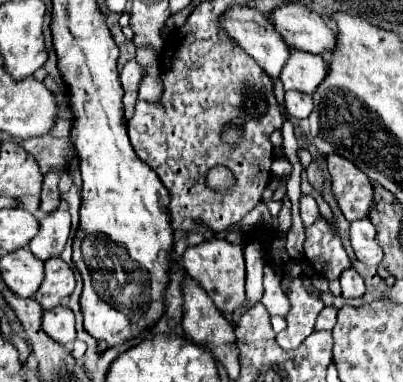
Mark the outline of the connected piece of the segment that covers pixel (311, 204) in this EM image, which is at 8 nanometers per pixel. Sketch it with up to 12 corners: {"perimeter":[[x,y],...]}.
{"perimeter":[[313,196],[299,198],[299,214],[305,226],[319,218],[319,208]]}

